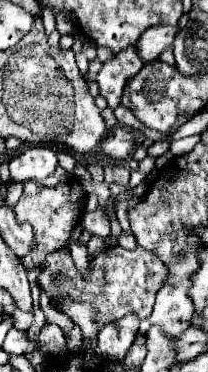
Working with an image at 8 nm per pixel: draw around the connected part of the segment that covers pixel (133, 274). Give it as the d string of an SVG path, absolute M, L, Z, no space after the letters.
M109 247L109 251L101 251L93 259L91 277L87 281L81 279L81 275L77 273L69 251L55 251L47 255L47 259L43 261L43 271L39 275L39 283L49 297L59 297L67 293L75 301L95 303L99 309L97 321L105 325L121 319L129 311L133 311L141 319L148 318L152 312L157 291L163 285L165 277L167 277L165 265L151 251L145 251L143 247L137 247L135 251L127 251L123 247Z

